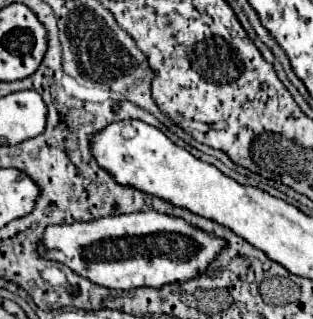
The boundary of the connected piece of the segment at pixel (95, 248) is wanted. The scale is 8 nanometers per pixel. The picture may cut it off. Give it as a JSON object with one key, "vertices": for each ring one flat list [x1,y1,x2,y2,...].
{"vertices":[[144,210,134,214,106,216,92,222,74,222,48,226,42,238,40,254,56,260,90,282,110,290,130,290,140,286,160,288,172,282,198,278,224,250,224,238,188,224,184,218]]}

